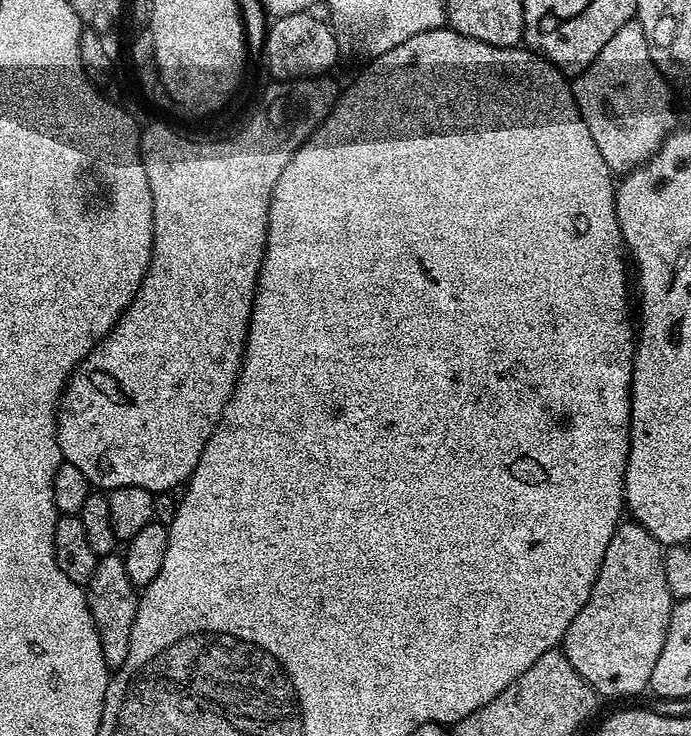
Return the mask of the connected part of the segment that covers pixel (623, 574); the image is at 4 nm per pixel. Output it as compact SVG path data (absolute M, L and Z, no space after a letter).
M621 522L616 525L614 538L610 538L610 546L606 546L606 558L602 558L602 566L598 570L598 578L590 590L590 598L586 602L586 606L582 606L582 610L578 610L574 622L570 622L570 626L566 630L562 641L563 654L570 662L570 666L574 666L574 670L578 670L578 674L582 674L585 682L601 697L636 696L640 691L645 691L648 688L650 674L654 674L654 662L658 662L658 654L662 654L662 642L666 642L666 630L670 626L670 614L672 613L673 603L674 597L670 594L670 586L666 586L666 570L664 569L662 546L641 524Z

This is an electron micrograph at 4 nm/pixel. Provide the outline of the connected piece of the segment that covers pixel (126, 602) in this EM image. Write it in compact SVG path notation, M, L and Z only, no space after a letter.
M120 554L101 556L94 566L94 574L86 585L88 612L94 618L94 626L101 643L102 658L110 670L118 669L130 654L130 630L134 626L138 589L126 574L124 557Z

